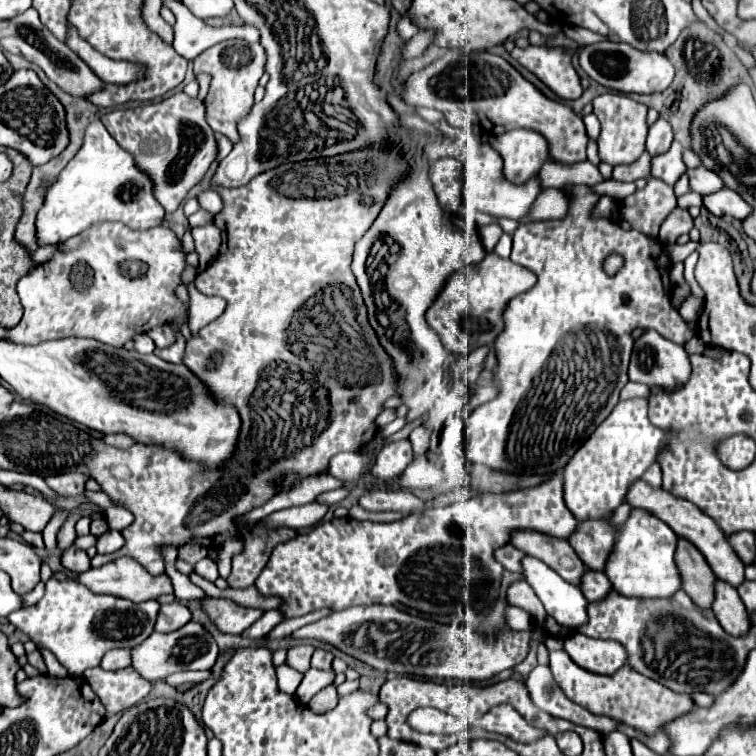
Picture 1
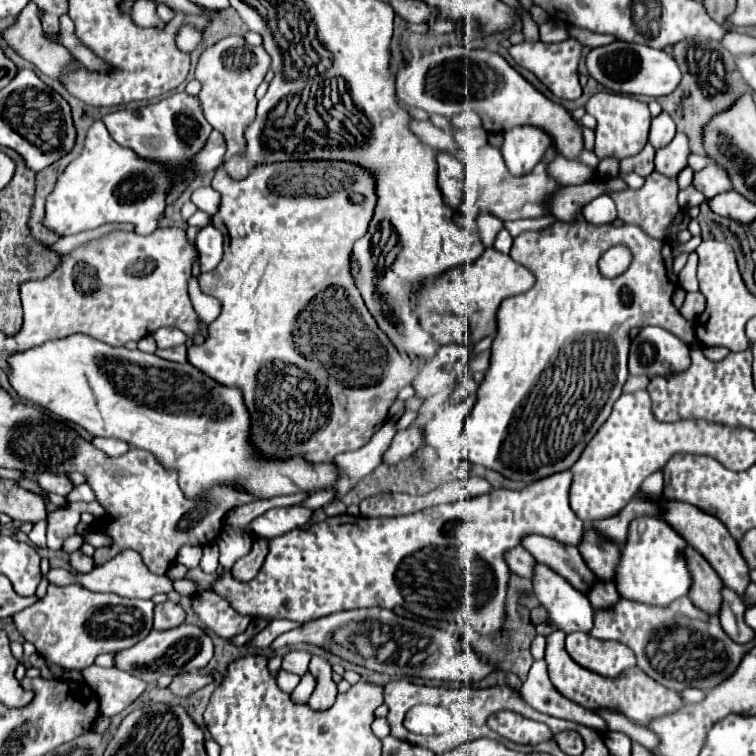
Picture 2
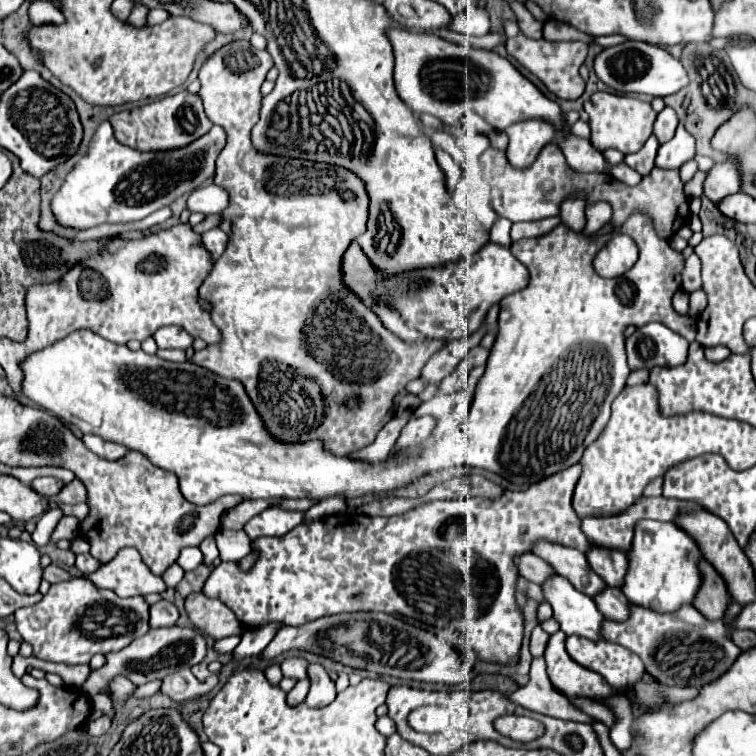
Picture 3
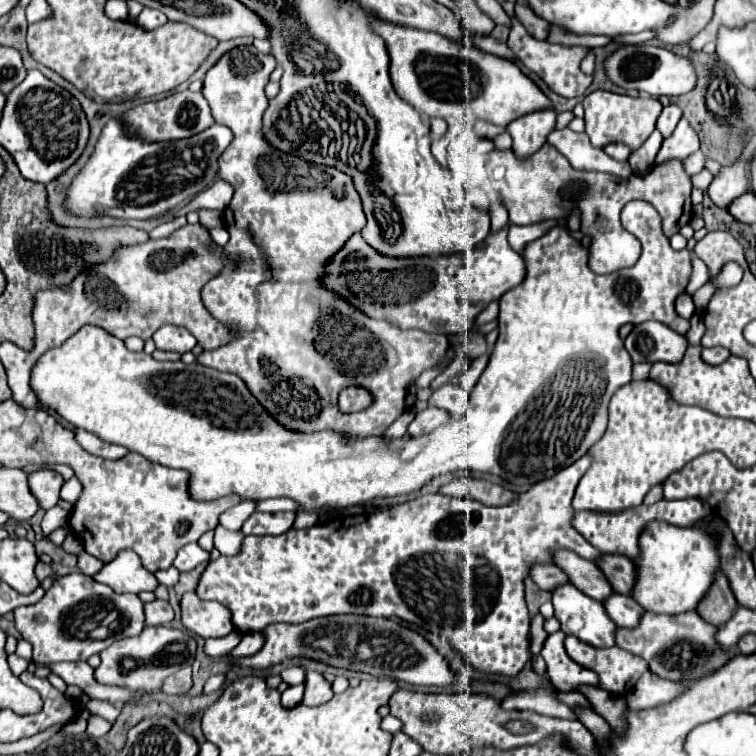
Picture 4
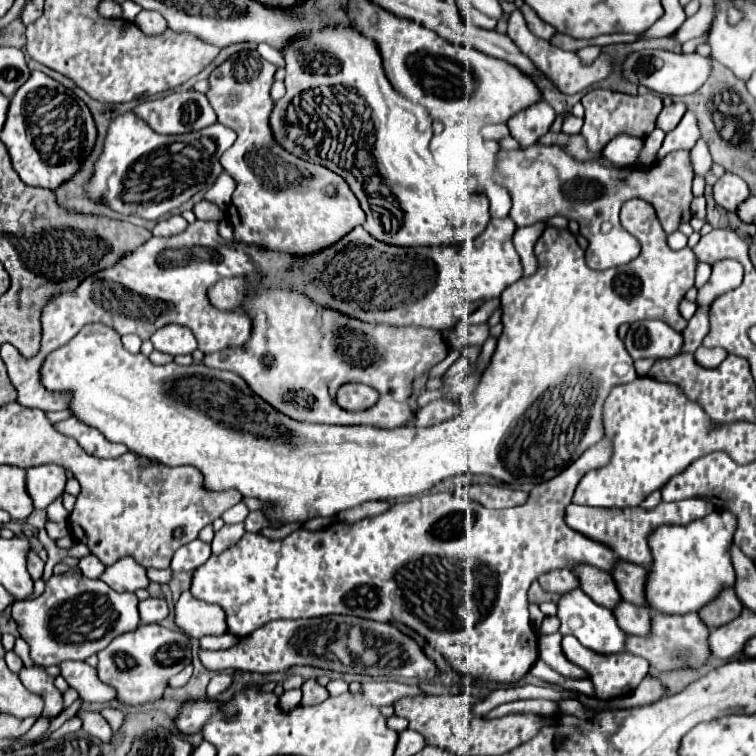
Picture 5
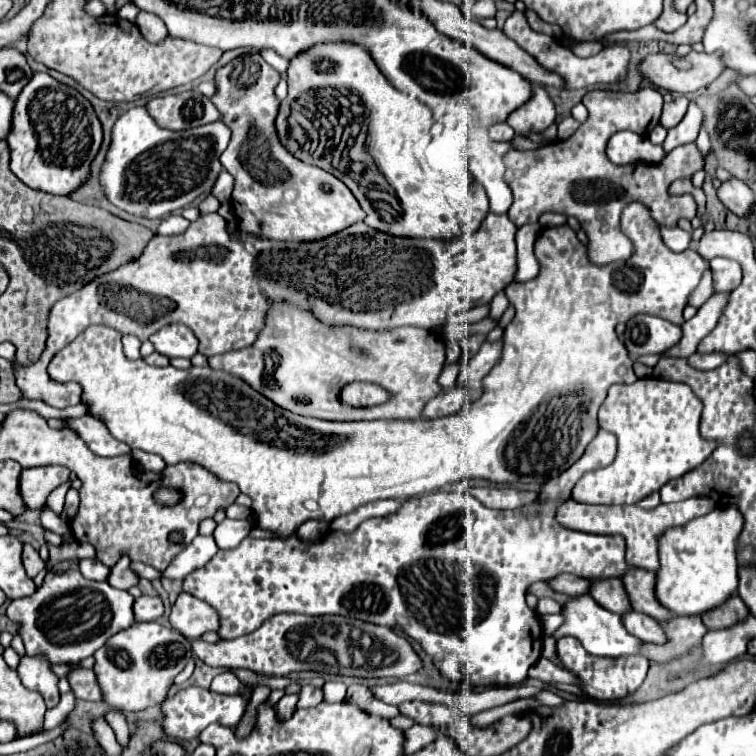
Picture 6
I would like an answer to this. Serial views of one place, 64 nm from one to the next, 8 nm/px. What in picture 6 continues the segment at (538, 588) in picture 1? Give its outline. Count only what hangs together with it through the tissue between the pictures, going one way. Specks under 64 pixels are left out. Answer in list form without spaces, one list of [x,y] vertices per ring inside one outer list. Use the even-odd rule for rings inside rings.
[[[590,594],[572,598],[570,602],[566,602],[562,606],[562,614],[566,614],[566,622],[554,632],[554,638],[562,638],[562,636],[574,636],[582,642],[582,646],[594,654],[594,656],[608,656],[608,658],[616,658],[616,656],[626,656],[626,654],[640,654],[640,644],[642,640],[638,640],[636,636],[628,634],[626,628],[622,626],[622,620],[618,614],[602,608],[600,604],[596,604],[592,600]]]

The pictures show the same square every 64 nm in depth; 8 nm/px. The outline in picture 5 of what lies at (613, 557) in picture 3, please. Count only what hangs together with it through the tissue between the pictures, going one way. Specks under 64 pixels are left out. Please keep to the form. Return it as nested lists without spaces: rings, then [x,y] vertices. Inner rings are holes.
[[[618,560],[618,566],[614,566],[614,570],[610,574],[612,574],[614,582],[618,582],[618,590],[624,600],[646,606],[646,600],[644,600],[646,568],[644,566],[634,566],[630,562]]]

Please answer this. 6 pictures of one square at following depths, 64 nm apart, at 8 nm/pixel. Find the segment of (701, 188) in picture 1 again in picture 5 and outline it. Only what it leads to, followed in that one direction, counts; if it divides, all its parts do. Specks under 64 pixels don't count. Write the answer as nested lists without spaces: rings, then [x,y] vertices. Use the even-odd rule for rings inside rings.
[[[724,172],[724,176],[718,178],[718,182],[714,184],[716,204],[730,210],[730,212],[736,212],[736,206],[740,202],[744,202],[748,196],[750,196],[748,184],[742,178],[738,178],[736,174]]]

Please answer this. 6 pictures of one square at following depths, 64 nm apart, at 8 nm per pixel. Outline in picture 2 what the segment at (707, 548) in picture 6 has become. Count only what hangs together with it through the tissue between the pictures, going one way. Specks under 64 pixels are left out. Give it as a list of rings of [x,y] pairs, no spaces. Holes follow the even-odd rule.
[[[634,518],[630,522],[630,534],[626,546],[622,546],[622,558],[614,576],[618,594],[628,600],[646,602],[652,606],[668,606],[680,596],[686,596],[692,584],[684,562],[684,538],[660,518]]]

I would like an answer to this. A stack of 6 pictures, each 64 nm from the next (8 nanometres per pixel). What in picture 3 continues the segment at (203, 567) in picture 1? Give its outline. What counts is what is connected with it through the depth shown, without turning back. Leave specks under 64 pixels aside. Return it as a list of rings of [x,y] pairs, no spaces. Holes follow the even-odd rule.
[[[208,536],[202,544],[200,544],[200,550],[204,554],[204,564],[206,566],[214,566],[214,560],[218,558],[218,548],[216,548],[216,542],[214,542],[214,536]]]

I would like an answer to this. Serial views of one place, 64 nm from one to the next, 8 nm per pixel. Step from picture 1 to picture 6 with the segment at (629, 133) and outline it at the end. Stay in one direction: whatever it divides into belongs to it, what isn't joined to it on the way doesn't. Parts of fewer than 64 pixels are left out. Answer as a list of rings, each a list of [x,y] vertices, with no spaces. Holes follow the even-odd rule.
[[[648,86],[634,94],[592,90],[582,98],[582,104],[588,108],[588,118],[568,140],[556,140],[552,144],[526,152],[506,152],[504,182],[510,186],[514,194],[514,204],[510,206],[508,216],[516,226],[538,222],[538,218],[544,212],[574,216],[588,236],[588,260],[600,266],[618,260],[628,260],[634,252],[632,242],[624,238],[624,234],[618,228],[620,212],[626,204],[634,200],[642,202],[650,208],[654,220],[666,228],[674,228],[680,218],[692,220],[696,216],[694,198],[690,194],[672,196],[668,188],[678,178],[692,178],[694,172],[702,170],[704,160],[696,144],[682,146],[684,156],[674,162],[662,160],[660,164],[638,162],[628,166],[614,166],[606,158],[606,142],[612,134],[620,130],[650,134],[652,128],[658,124],[662,112],[662,94],[656,88]]]

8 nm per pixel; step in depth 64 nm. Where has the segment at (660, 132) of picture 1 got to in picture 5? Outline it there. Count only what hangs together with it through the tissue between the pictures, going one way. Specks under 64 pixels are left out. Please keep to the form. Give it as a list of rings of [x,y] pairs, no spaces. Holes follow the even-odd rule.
[[[674,102],[670,106],[664,106],[658,120],[656,120],[656,126],[660,130],[664,130],[664,132],[670,132],[670,130],[674,130],[678,126],[684,112],[686,112],[686,106],[682,102]]]

